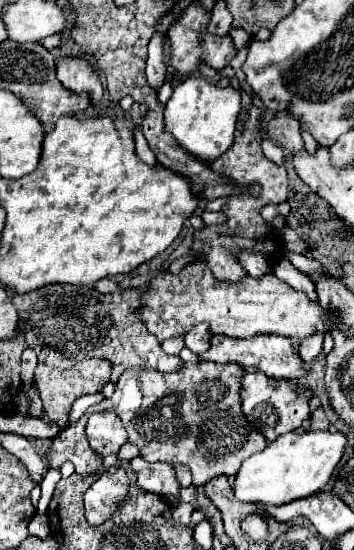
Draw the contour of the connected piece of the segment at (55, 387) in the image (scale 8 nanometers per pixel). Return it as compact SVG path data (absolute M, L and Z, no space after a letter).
M87 359L87 361L73 365L71 369L55 369L55 367L39 365L35 369L35 385L41 393L43 409L49 415L49 419L57 421L61 427L65 427L67 425L67 411L69 411L71 403L81 395L99 393L109 383L109 375L111 375L111 363L105 359Z

